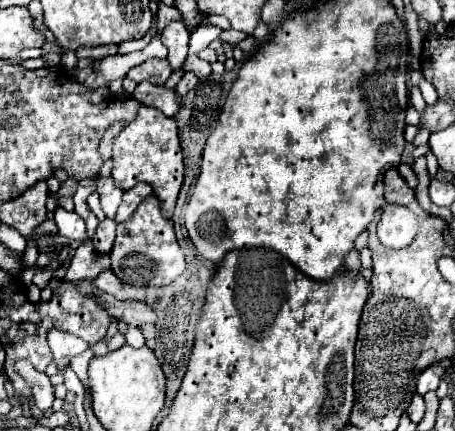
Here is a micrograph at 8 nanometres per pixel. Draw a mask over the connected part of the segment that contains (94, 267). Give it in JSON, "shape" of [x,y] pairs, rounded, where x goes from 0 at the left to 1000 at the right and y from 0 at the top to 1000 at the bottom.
{"shape":[[[191,559],[191,564],[182,564],[165,582],[165,592],[160,592],[160,601],[156,601],[152,619],[147,619],[147,633],[143,633],[138,652],[204,647],[226,624],[240,624],[240,592],[218,592],[204,578],[200,559]]]}

